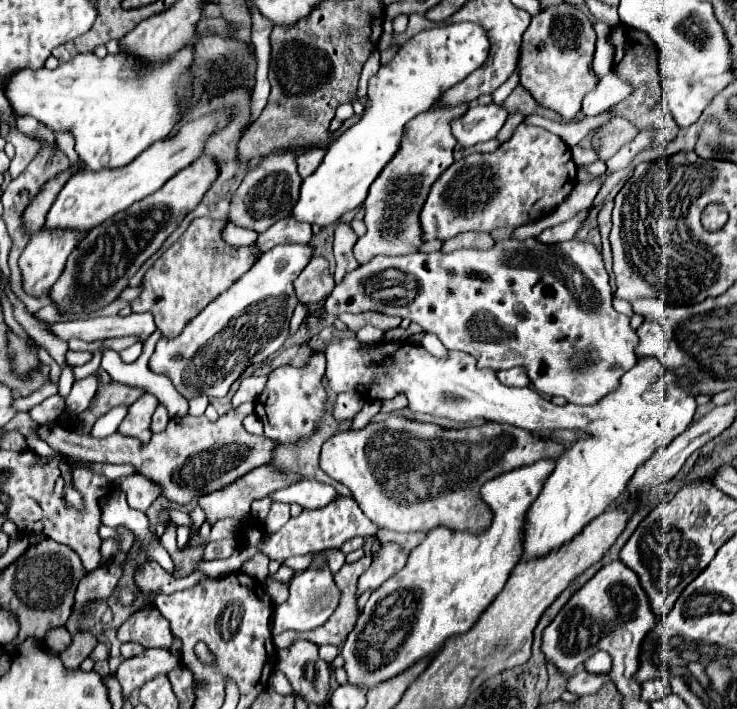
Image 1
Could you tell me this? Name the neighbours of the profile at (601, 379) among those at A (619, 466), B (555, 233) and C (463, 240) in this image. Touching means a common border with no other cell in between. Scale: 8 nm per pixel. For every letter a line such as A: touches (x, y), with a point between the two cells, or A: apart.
A: touches (605, 395)
B: touches (553, 243)
C: touches (468, 248)

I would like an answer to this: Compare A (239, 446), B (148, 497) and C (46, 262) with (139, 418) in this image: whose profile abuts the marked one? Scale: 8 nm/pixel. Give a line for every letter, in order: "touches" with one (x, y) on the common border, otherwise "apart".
A: touches (135, 437)
B: apart
C: apart

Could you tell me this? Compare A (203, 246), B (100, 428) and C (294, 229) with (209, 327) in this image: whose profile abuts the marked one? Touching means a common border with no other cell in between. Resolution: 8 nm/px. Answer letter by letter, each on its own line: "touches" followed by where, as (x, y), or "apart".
A: touches (210, 302)
B: apart
C: touches (284, 244)

